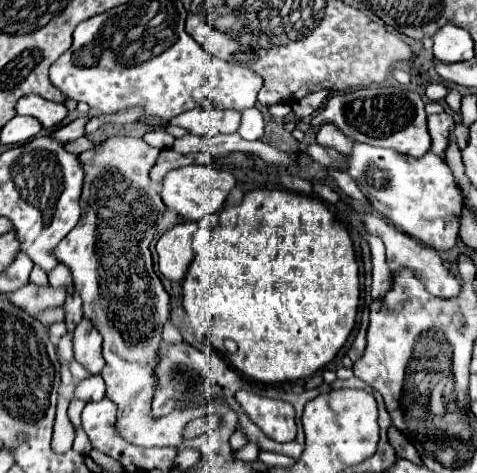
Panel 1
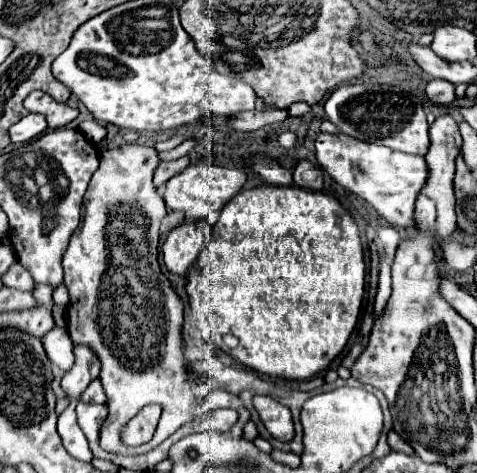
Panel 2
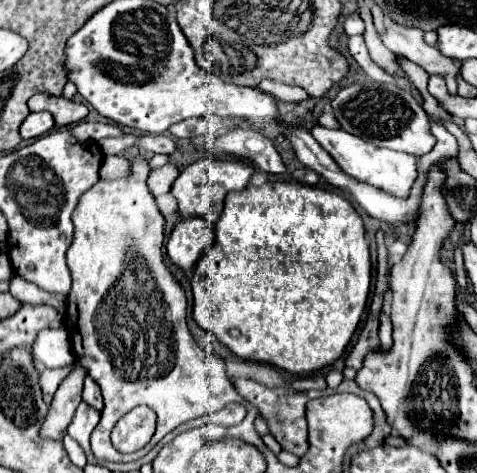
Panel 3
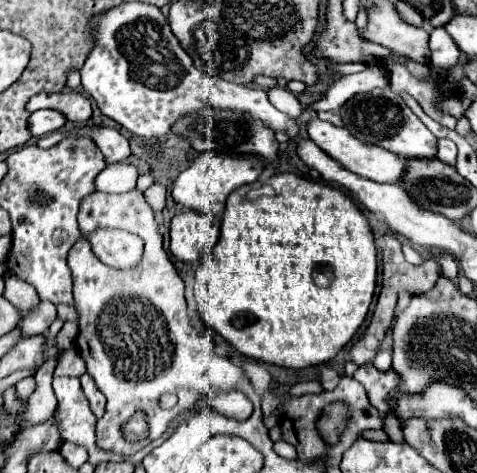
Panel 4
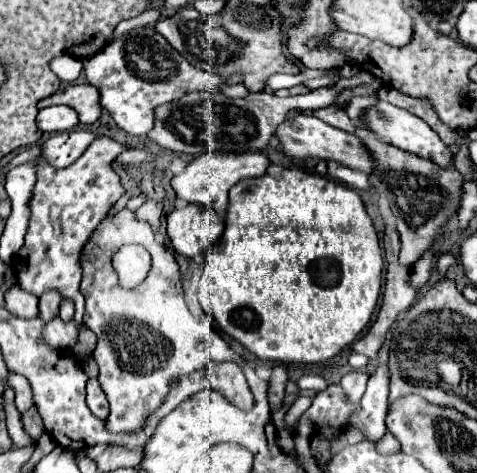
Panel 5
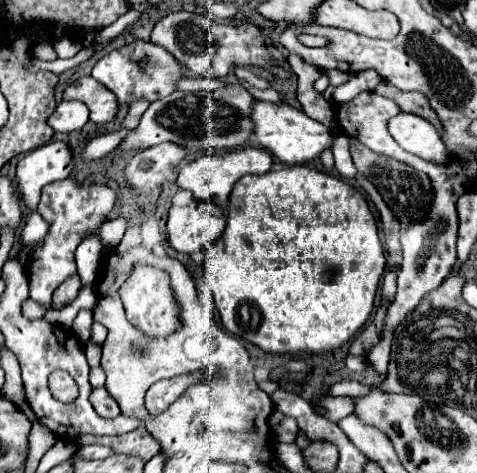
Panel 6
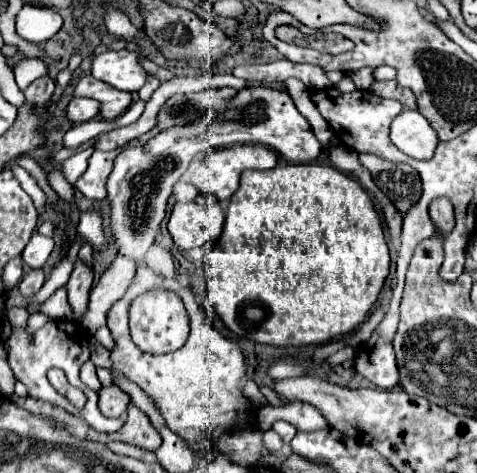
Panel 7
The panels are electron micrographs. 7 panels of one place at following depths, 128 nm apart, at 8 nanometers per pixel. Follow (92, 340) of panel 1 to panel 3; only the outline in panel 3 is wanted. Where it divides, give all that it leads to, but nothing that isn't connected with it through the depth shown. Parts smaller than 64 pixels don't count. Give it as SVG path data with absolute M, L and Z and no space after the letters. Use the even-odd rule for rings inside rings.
M76 362L76 368L72 374L60 384L60 388L54 394L54 400L48 408L48 416L44 418L44 424L40 426L40 436L48 440L62 440L68 424L72 422L72 416L82 402L82 380L86 372Z

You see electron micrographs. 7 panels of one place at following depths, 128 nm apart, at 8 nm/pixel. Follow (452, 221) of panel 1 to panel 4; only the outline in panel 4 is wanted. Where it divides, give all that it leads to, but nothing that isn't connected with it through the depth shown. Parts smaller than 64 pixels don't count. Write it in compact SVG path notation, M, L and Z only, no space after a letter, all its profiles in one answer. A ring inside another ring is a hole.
M316 118L308 124L306 134L318 148L322 148L328 156L332 156L336 162L340 162L344 168L348 168L350 172L354 172L358 176L364 176L364 178L376 180L376 182L398 182L404 174L404 158L400 158L394 152L390 152L386 148L380 148L376 144L360 142L346 128L338 128L330 122L322 122L322 120Z

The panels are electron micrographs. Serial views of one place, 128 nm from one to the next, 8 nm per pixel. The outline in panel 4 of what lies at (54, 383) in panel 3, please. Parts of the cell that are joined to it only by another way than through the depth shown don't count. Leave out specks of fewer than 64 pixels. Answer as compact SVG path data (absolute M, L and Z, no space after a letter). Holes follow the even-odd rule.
M70 348L58 356L56 376L82 376L84 372L84 360L80 360L80 352L76 348ZM32 376L30 378L24 378L14 388L16 388L16 396L20 396L20 400L26 402L26 398L36 390L36 380Z

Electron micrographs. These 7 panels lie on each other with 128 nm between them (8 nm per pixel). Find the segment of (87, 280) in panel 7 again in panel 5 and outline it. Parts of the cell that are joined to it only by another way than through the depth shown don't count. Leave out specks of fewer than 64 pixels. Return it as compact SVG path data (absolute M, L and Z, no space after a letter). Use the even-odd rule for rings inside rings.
M54 290L40 296L40 318L44 322L50 322L58 314L60 302L62 302L62 296L60 296L60 292L54 292Z

